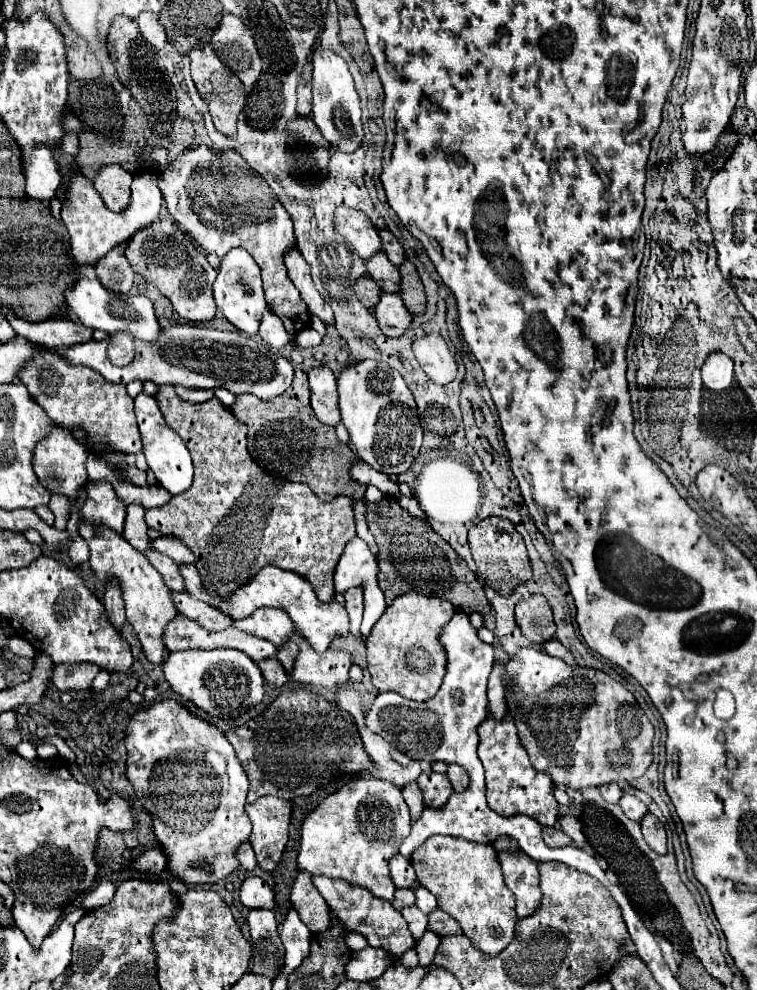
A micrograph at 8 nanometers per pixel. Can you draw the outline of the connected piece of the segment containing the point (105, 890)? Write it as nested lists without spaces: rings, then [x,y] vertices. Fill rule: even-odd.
[[[104,881],[104,883],[100,883],[98,887],[86,891],[86,895],[84,895],[82,903],[80,903],[80,909],[86,909],[86,911],[96,909],[96,907],[100,907],[100,905],[110,903],[112,897],[114,897],[114,883],[106,883],[106,881]]]

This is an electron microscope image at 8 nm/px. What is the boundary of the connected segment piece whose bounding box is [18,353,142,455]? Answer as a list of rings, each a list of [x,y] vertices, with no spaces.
[[[40,353],[34,361],[18,373],[20,381],[28,387],[32,399],[44,407],[44,411],[60,425],[72,427],[82,425],[92,437],[96,449],[94,455],[102,455],[102,445],[116,447],[124,453],[138,453],[142,449],[136,417],[134,417],[134,399],[126,393],[124,385],[108,383],[102,375],[90,367],[70,365],[62,357],[52,353]]]

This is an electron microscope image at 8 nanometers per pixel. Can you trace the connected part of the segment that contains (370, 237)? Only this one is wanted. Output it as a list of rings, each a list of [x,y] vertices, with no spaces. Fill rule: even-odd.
[[[338,207],[334,215],[334,223],[336,223],[338,233],[354,247],[354,251],[364,261],[376,255],[376,251],[382,251],[378,229],[362,211]]]

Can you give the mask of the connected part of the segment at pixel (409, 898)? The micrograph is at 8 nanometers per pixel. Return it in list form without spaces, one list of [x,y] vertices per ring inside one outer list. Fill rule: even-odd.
[[[398,889],[392,905],[394,905],[396,911],[402,911],[404,907],[414,905],[414,901],[416,901],[416,897],[414,897],[414,891],[412,889]]]

